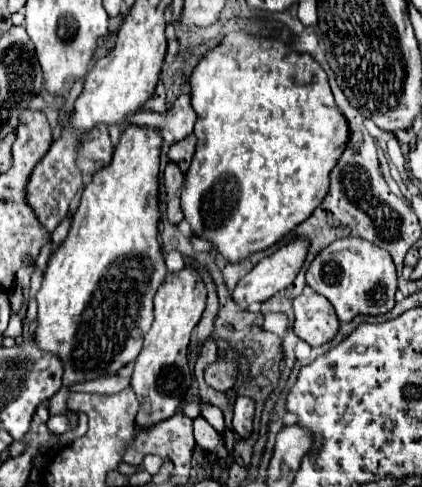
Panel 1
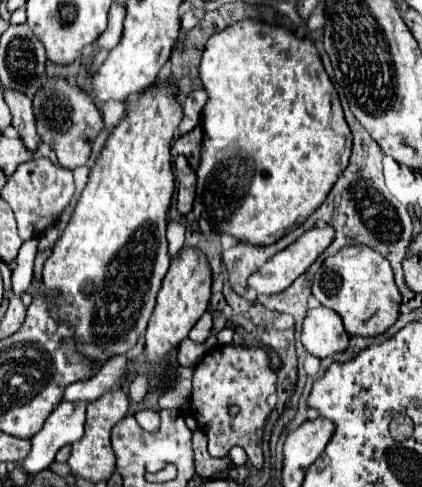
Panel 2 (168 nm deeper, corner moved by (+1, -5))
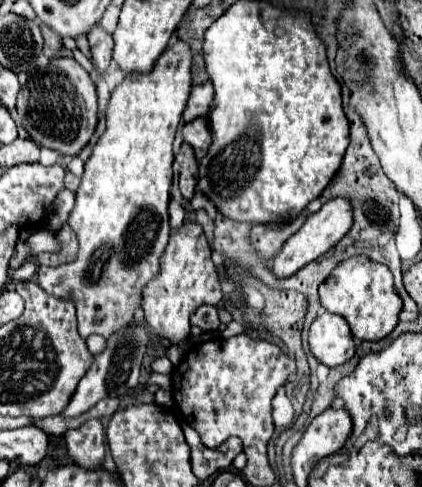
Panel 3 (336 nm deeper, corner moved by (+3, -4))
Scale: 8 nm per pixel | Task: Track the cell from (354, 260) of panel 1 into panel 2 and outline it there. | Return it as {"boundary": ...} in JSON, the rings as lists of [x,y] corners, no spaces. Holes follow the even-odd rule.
{"boundary":[[[347,245],[327,257],[313,277],[313,295],[321,305],[341,315],[349,335],[381,335],[397,321],[401,305],[401,293],[393,281],[391,265],[367,245]]]}

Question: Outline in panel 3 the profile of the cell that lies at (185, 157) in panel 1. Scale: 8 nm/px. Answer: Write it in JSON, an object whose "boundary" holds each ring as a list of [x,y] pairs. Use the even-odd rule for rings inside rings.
{"boundary":[[[201,116],[201,118],[195,118],[193,122],[187,122],[181,128],[181,134],[183,134],[183,142],[193,146],[195,158],[201,160],[207,154],[207,148],[211,146],[211,132],[209,132],[207,118]]]}

